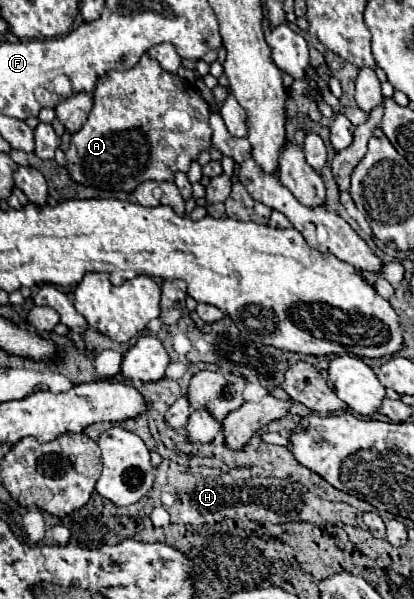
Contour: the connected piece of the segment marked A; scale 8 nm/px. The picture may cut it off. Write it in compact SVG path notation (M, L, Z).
M144 54L134 68L124 72L112 70L98 78L92 112L88 114L86 124L72 134L72 142L66 150L68 172L84 186L116 192L132 192L146 180L172 182L176 170L188 172L190 162L196 160L202 150L210 150L212 128L208 124L208 116L210 108L194 86L184 84L176 74L162 70L154 58Z

